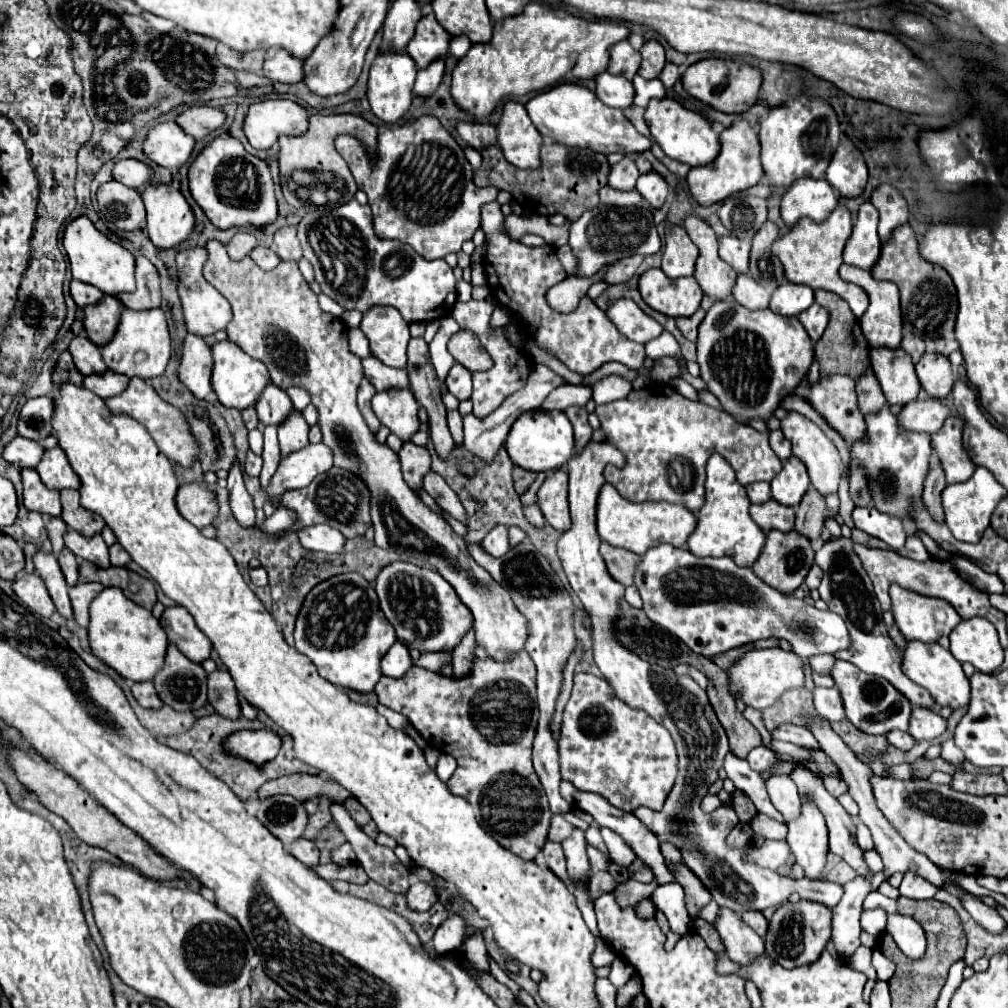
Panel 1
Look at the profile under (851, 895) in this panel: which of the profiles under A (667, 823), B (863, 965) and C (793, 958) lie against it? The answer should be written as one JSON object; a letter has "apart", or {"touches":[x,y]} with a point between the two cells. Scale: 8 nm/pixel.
{"A":{"touches":[840,898]},"B":{"touches":[854,952]},"C":{"touches":[831,923]}}

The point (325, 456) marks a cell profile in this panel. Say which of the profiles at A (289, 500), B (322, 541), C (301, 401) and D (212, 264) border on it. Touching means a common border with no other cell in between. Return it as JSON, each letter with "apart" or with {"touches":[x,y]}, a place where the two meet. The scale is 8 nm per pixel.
{"A":{"touches":[308,484]},"B":"apart","C":"apart","D":{"touches":[330,449]}}

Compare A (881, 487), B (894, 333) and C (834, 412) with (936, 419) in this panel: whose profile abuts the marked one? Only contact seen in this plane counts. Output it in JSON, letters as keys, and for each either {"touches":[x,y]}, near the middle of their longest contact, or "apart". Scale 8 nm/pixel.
{"A":{"touches":[907,429]},"B":"apart","C":"apart"}

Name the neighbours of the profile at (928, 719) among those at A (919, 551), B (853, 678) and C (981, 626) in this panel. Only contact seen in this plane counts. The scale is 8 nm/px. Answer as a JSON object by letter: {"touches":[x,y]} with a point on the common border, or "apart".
{"A":"apart","B":{"touches":[910,718]},"C":"apart"}

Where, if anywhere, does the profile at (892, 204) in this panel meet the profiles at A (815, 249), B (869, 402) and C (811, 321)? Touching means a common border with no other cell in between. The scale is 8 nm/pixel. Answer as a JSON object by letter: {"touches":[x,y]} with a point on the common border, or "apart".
{"A":"apart","B":"apart","C":"apart"}

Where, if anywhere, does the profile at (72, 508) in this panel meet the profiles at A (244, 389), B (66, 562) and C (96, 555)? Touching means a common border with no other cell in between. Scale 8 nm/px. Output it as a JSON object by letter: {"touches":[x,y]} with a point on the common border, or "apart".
{"A":"apart","B":"apart","C":{"touches":[82,534]}}

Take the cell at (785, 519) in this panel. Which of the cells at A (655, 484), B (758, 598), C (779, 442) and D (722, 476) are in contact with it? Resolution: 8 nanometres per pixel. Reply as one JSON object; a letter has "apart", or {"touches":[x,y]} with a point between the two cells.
{"A":"apart","B":"apart","C":"apart","D":{"touches":[755,521]}}

